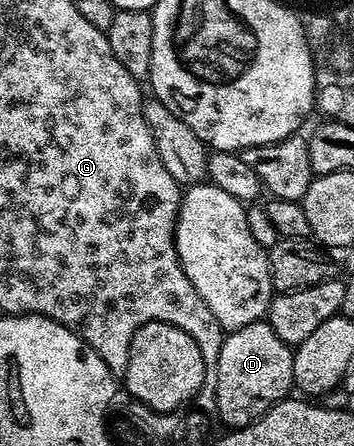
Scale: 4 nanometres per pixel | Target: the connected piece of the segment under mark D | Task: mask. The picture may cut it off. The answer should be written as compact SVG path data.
M265 320L230 331L217 356L216 415L227 428L242 428L292 393L295 377L292 347L286 346Z

